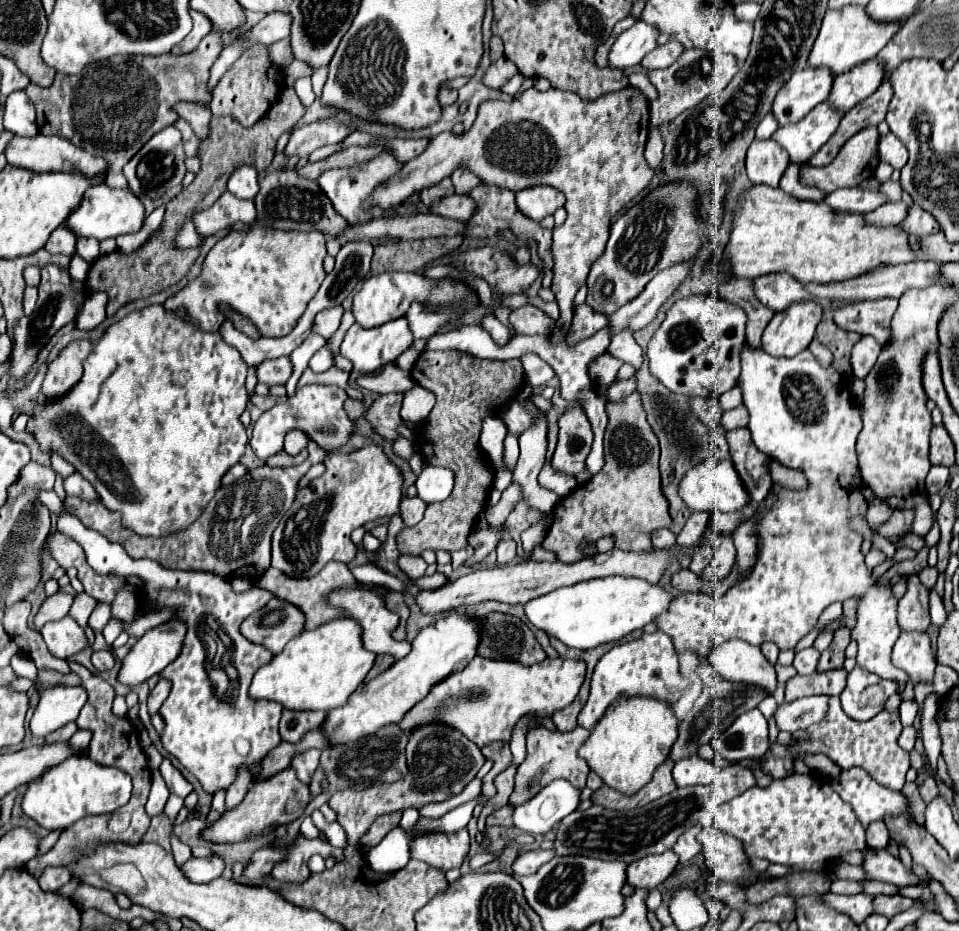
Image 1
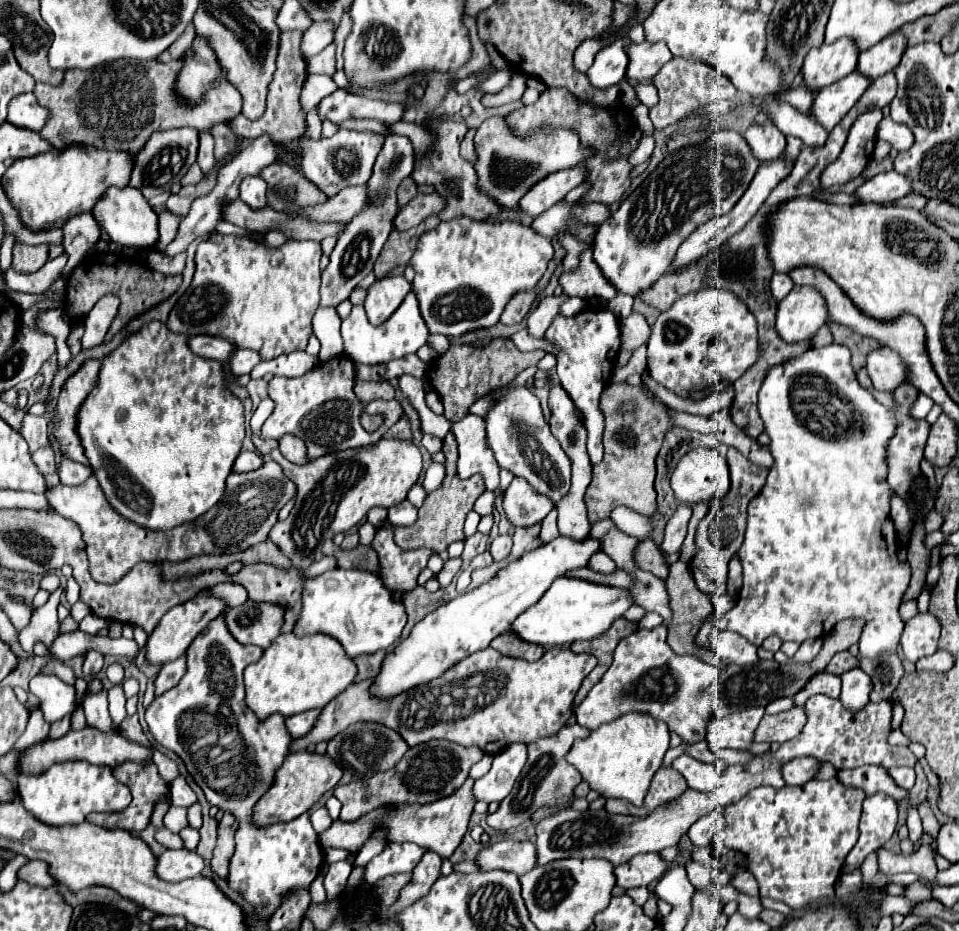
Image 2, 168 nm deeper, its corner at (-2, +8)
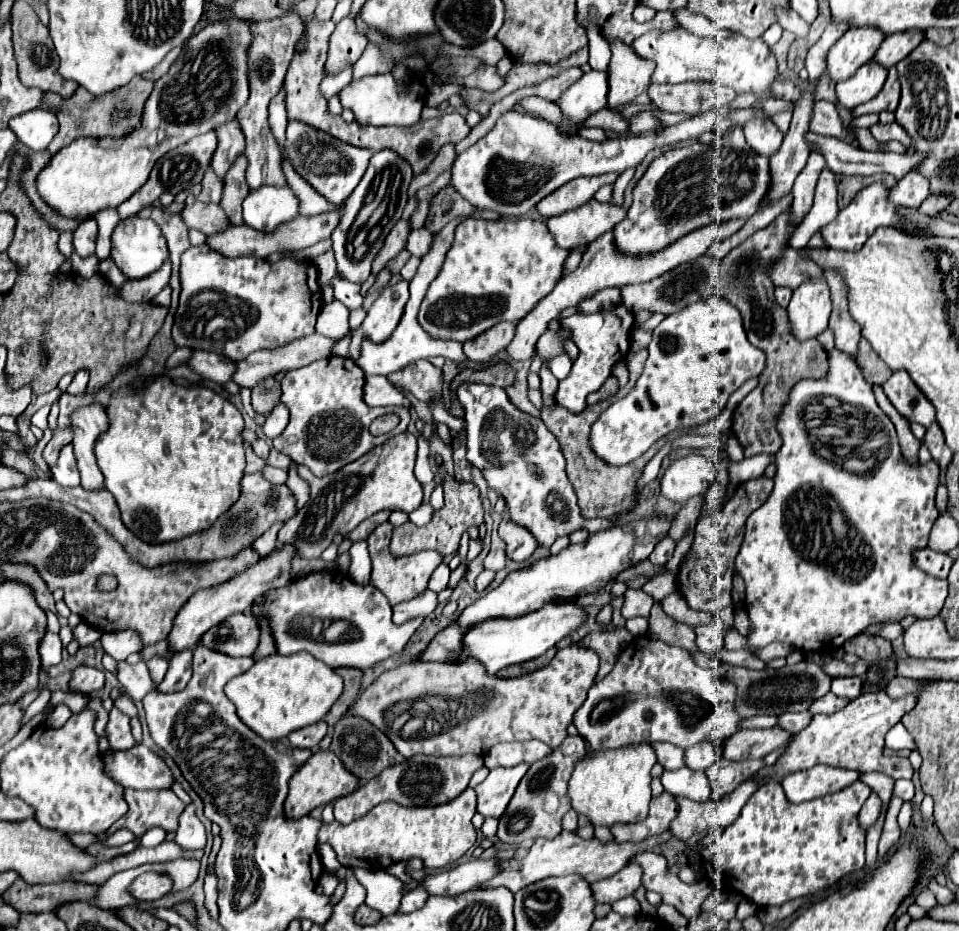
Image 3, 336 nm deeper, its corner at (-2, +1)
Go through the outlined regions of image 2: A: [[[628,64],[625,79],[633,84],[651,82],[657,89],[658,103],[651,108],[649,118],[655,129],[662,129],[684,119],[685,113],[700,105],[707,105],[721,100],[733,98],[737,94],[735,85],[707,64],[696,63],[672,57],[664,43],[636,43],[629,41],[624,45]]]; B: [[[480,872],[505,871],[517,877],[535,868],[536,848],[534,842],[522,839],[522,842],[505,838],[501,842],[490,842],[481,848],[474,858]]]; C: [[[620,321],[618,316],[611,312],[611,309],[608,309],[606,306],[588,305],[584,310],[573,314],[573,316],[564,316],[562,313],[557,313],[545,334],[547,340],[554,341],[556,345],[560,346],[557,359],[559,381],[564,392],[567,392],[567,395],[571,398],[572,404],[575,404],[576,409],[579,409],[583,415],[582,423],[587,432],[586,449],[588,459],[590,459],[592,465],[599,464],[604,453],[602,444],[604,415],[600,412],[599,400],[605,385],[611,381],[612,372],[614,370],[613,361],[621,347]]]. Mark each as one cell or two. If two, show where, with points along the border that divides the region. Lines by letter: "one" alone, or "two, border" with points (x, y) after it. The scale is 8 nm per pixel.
A: two, border (672, 59), (667, 61), (656, 72), (651, 82)
B: one
C: one

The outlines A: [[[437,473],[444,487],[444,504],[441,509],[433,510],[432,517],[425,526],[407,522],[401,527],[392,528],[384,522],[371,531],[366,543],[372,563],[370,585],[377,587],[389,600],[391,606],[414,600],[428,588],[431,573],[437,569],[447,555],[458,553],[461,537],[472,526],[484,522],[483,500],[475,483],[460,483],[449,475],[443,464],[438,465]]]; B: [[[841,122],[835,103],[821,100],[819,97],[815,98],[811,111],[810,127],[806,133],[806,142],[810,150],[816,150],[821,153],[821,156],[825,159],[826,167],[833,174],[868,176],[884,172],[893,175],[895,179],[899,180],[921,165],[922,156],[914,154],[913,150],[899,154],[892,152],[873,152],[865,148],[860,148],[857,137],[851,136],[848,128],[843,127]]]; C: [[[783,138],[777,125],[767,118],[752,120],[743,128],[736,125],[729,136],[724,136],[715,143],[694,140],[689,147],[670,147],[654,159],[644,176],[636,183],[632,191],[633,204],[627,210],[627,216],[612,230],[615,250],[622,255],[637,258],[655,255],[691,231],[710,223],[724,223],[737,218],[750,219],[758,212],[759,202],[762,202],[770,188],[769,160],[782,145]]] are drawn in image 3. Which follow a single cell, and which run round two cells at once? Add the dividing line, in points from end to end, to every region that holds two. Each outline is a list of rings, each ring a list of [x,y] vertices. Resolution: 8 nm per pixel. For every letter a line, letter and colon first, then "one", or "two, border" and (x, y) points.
A: two, border (392, 528), (388, 549), (395, 556), (434, 549), (443, 557)
B: two, border (809, 130), (834, 137), (858, 145)
C: two, border (742, 128), (741, 130), (746, 142), (759, 154), (769, 158)

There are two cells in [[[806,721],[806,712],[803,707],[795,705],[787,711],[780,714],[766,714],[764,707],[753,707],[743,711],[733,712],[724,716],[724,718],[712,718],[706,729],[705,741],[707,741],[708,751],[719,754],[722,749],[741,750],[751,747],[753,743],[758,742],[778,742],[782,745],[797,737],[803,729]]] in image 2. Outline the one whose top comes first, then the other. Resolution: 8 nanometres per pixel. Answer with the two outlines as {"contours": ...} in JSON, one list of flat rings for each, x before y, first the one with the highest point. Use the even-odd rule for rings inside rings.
{"contours":[[[797,705,780,714,765,714,755,730,753,742,778,742,782,745,801,733,805,721,806,712]],[[753,707,733,712,724,718,712,718,706,729,708,751,719,754,722,749,747,749,753,745,755,730,765,715,764,707]]]}

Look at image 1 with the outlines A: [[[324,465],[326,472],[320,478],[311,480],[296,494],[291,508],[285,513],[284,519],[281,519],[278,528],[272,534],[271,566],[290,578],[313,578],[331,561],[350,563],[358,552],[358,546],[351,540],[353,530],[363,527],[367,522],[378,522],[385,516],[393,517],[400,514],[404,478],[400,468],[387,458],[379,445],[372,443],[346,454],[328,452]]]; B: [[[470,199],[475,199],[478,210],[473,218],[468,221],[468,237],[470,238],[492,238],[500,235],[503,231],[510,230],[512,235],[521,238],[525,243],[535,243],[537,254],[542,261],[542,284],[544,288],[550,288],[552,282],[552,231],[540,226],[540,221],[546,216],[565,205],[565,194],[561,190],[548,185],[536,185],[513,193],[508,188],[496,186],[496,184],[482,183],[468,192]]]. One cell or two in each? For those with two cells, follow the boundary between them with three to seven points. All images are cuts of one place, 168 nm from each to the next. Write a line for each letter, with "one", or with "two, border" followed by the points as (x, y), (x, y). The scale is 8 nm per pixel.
A: one
B: two, border (515, 193), (516, 205), (526, 215), (539, 222)

